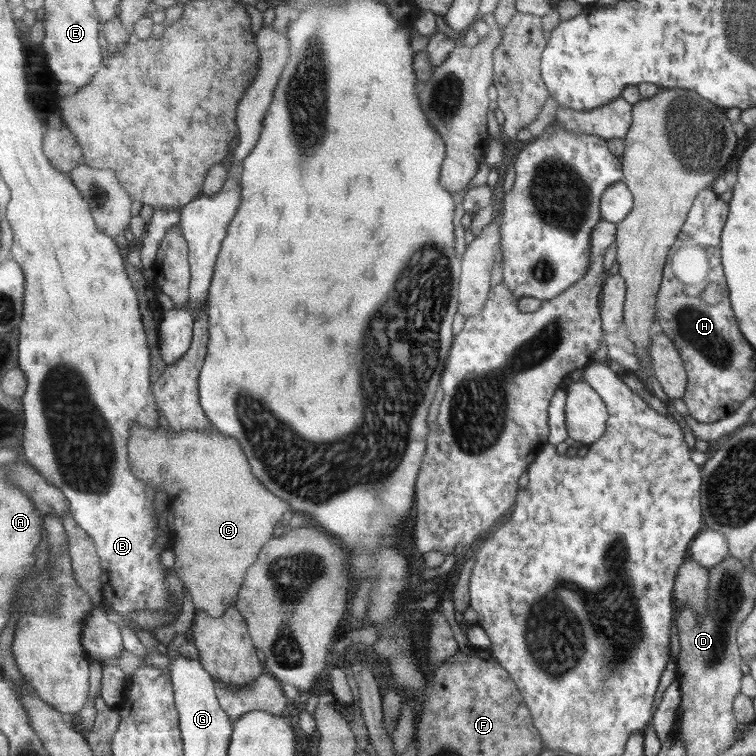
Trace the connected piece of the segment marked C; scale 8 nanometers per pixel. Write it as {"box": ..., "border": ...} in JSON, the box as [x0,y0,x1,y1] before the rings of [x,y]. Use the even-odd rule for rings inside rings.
{"box":[127,422,292,618],"border":[[[133,422],[127,452],[133,472],[157,492],[167,492],[170,498],[176,514],[173,540],[176,563],[173,569],[183,577],[195,610],[205,611],[215,618],[225,615],[229,608],[236,606],[247,573],[273,538],[285,512],[292,509],[291,503],[267,489],[251,470],[241,443],[213,425],[207,430],[177,432],[172,427],[167,431],[160,426],[147,428]]]}

